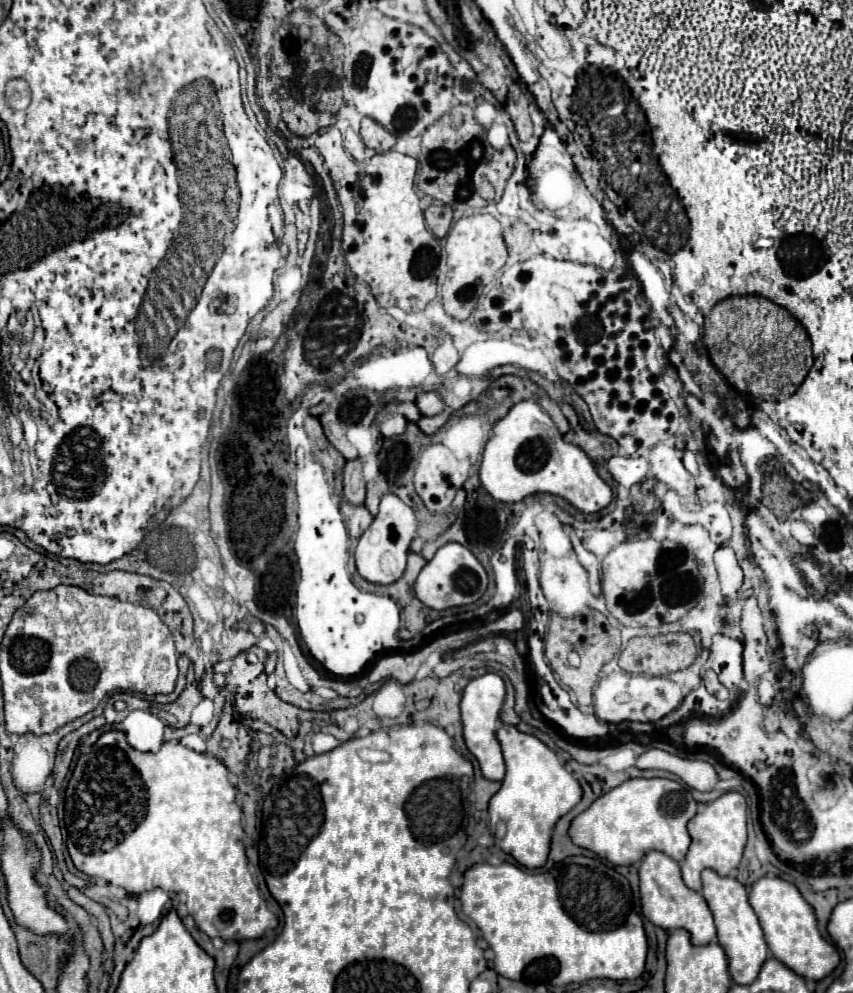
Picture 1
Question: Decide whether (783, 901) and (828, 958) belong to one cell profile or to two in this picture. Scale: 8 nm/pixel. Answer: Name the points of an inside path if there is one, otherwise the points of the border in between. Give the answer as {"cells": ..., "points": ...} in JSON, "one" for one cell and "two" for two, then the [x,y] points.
{"cells":"one","points":[[798,908]]}

